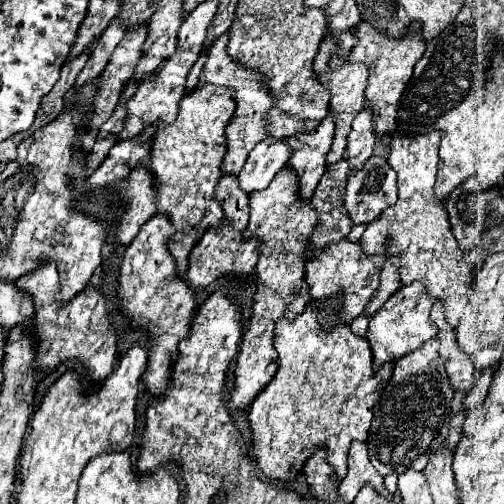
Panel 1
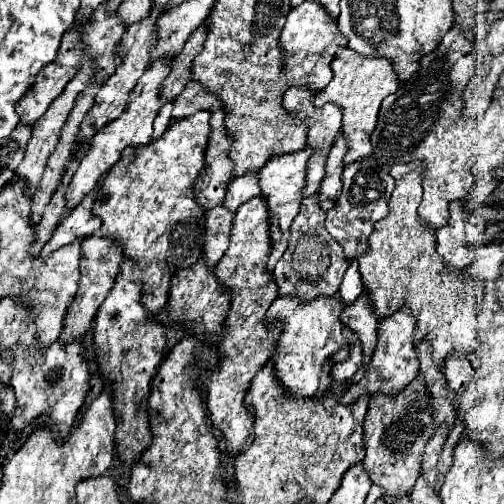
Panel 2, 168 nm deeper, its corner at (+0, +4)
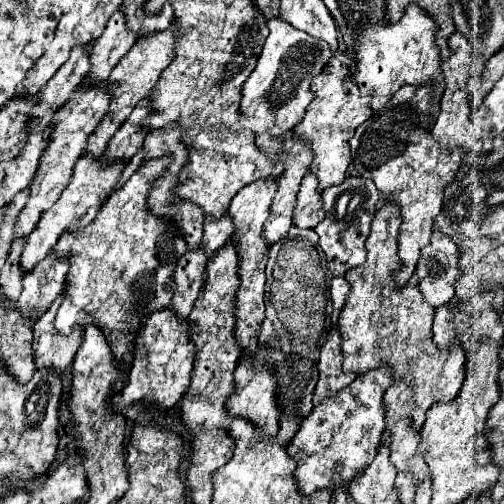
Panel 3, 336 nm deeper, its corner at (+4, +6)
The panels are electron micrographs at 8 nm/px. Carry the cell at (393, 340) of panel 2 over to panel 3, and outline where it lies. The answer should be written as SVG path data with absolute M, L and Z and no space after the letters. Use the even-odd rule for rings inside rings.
M380 365L380 369L370 371L366 375L356 377L354 383L350 383L346 389L342 389L336 397L330 397L328 401L318 403L312 413L302 421L298 433L288 445L288 455L296 461L296 483L302 495L316 493L320 489L328 489L334 493L336 485L340 481L348 483L352 477L360 477L364 469L372 463L372 457L376 457L376 449L382 443L384 437L384 393L392 385L392 371L386 365Z

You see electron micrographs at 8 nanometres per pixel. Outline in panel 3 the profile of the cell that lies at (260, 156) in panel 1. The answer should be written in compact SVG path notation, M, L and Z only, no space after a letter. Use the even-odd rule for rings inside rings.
M222 215L220 219L206 219L204 221L204 235L202 235L202 249L208 249L208 259L216 255L216 251L220 247L224 247L224 243L232 237L234 227L232 227L232 217Z

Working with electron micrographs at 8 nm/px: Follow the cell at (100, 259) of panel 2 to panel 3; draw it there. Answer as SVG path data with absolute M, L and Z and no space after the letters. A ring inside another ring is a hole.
M62 293L52 303L52 307L36 321L34 339L32 339L32 355L36 357L36 369L52 369L58 375L64 375L74 361L74 355L82 343L82 329L76 327L72 335L58 335L54 329L54 317L60 307Z

